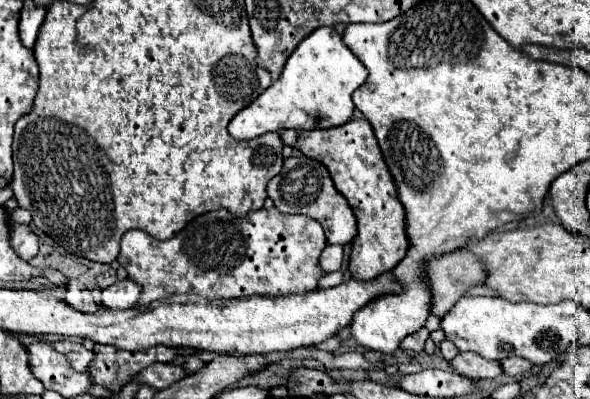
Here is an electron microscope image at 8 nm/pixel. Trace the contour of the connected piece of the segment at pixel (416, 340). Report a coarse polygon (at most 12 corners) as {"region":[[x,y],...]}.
{"region":[[428,331],[408,335],[400,349],[404,351],[424,351],[424,343],[428,339]]}

